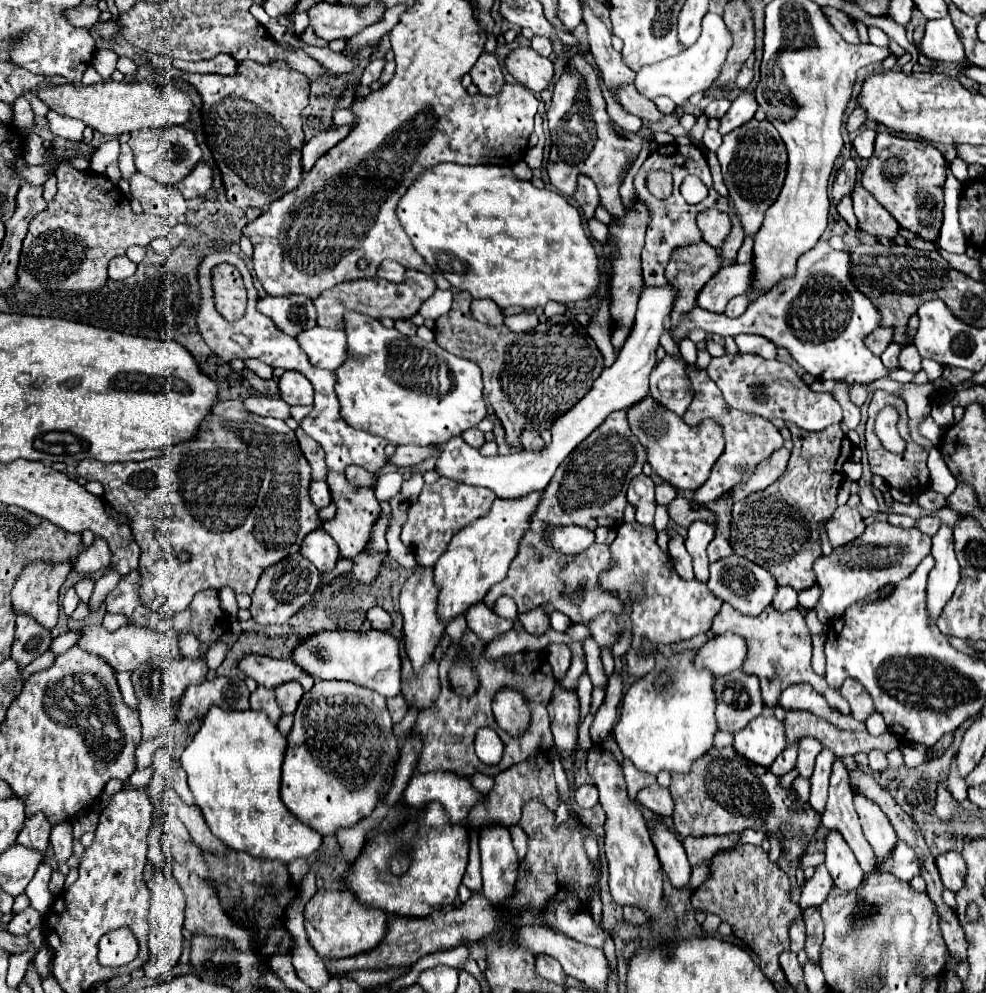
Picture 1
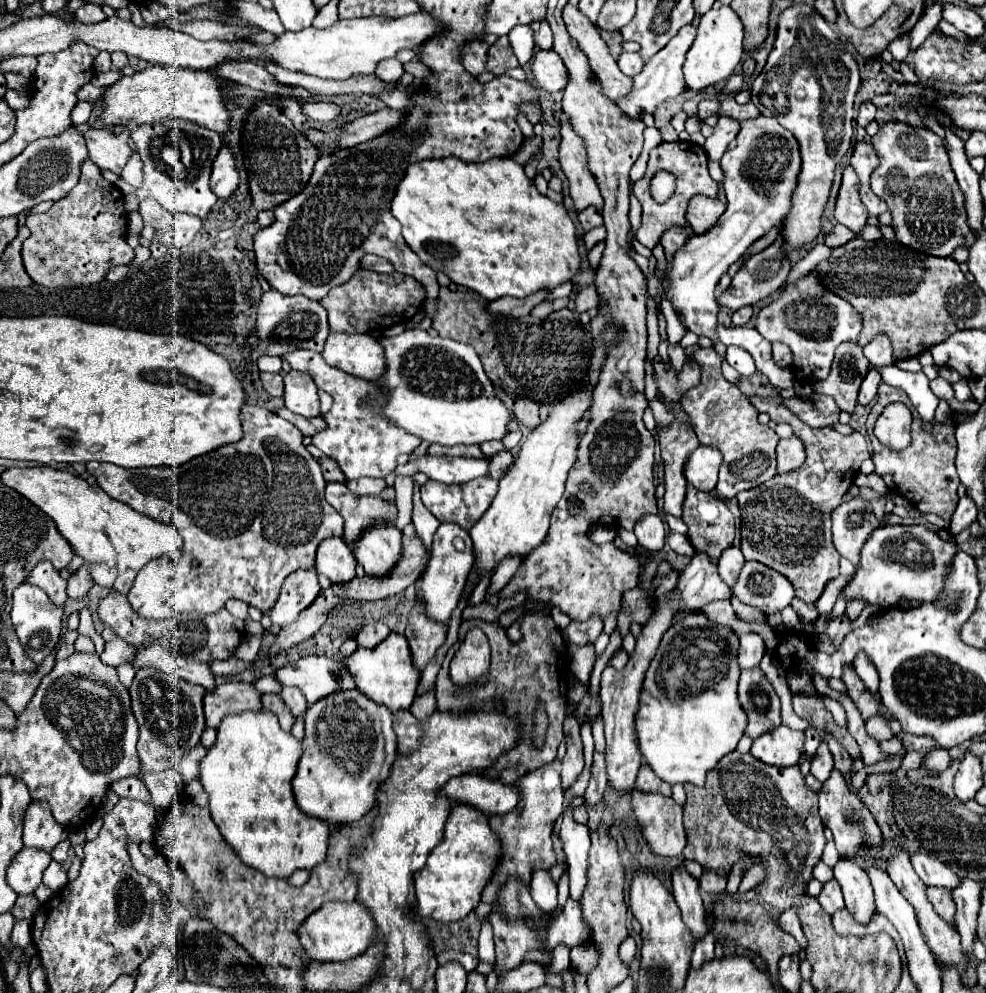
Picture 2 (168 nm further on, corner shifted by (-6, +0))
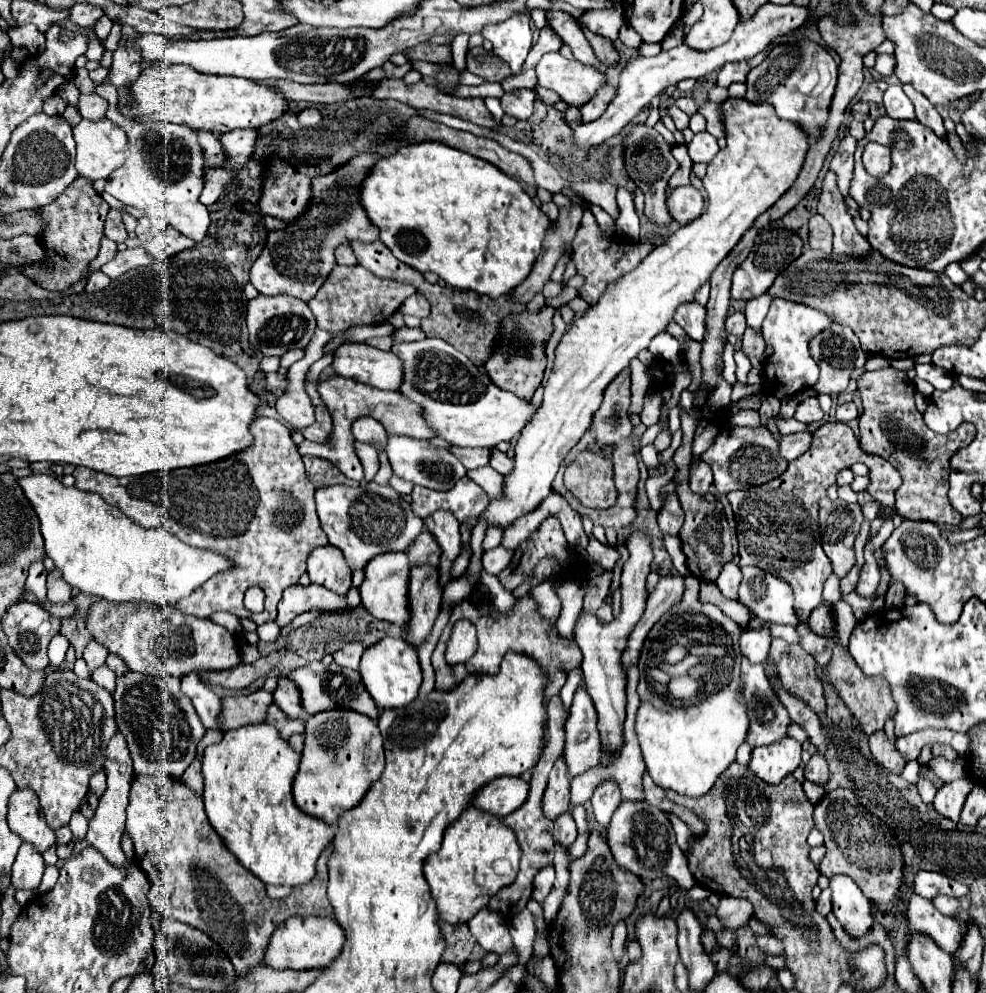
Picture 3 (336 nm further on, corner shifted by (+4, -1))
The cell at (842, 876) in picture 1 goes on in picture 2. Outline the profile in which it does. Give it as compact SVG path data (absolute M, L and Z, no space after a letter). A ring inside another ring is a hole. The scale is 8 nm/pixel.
M841 858L835 868L835 880L841 884L845 906L855 916L857 922L867 924L871 914L875 912L873 888L867 878L867 872L849 858Z

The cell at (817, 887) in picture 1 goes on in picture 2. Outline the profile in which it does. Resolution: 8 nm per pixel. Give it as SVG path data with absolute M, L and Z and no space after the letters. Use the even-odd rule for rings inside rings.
M835 878L829 880L829 882L825 882L821 894L817 896L817 900L825 908L827 914L835 914L837 910L841 910L843 908L843 894L841 894L839 882Z

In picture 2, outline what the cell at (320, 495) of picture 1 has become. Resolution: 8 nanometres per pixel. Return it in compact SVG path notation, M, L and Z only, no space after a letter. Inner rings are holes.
M329 482L325 488L325 498L327 502L345 518L345 540L355 542L357 536L361 534L357 528L363 522L363 528L367 528L367 524L375 522L375 520L395 520L395 492L393 488L385 488L383 494L379 496L353 496L345 482ZM385 502L391 502L391 506L387 506ZM349 528L353 528L355 532L347 532Z

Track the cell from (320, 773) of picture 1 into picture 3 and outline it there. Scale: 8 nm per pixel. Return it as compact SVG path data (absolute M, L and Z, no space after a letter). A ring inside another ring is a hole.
M349 709L317 713L307 719L305 727L305 749L293 783L295 803L301 811L333 825L343 811L361 803L373 781L381 777L383 767L383 739L373 719Z

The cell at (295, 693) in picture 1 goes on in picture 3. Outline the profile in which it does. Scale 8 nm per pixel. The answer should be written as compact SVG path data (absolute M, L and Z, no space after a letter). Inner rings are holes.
M287 677L279 679L279 685L277 685L273 697L275 697L275 703L287 713L287 717L291 717L291 719L303 717L301 693L299 693L297 685L293 685L293 681L289 681Z

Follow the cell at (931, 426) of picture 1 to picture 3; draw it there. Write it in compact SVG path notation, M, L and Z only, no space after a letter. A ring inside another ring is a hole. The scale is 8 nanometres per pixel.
M773 299L761 329L765 343L773 345L775 349L775 353L763 365L763 391L781 387L785 395L795 395L803 389L813 387L819 378L819 367L809 353L809 339L821 333L821 329L825 329L831 323L833 321L817 309L787 299Z

